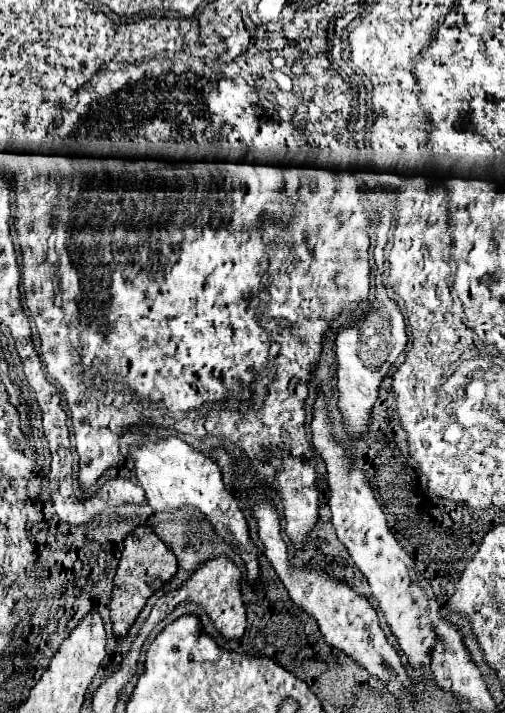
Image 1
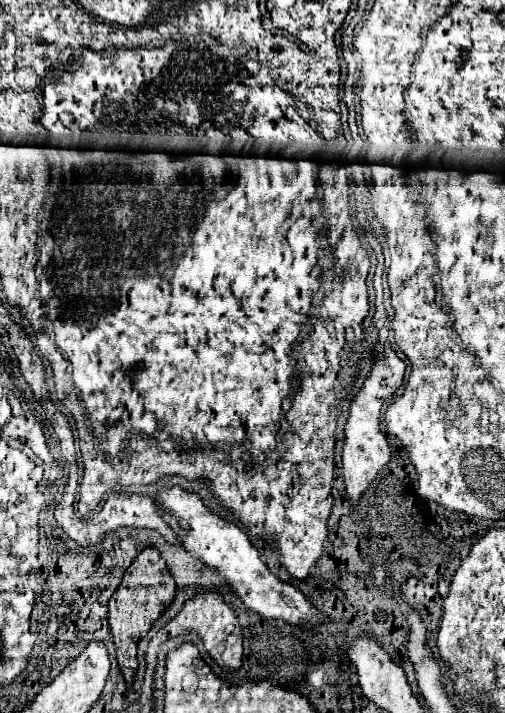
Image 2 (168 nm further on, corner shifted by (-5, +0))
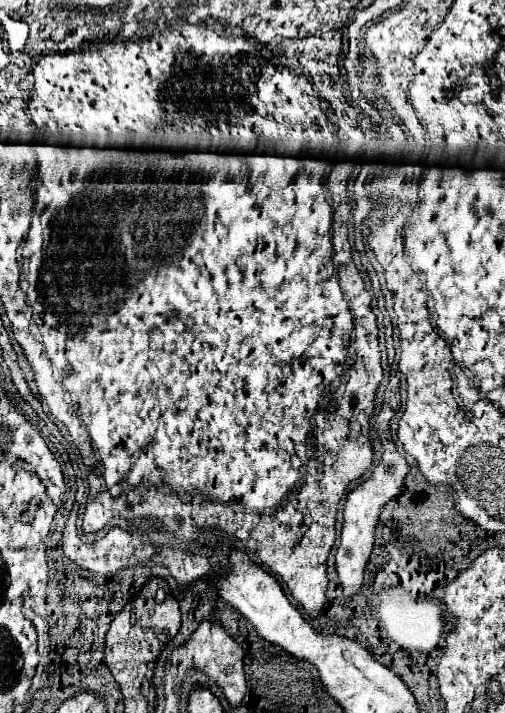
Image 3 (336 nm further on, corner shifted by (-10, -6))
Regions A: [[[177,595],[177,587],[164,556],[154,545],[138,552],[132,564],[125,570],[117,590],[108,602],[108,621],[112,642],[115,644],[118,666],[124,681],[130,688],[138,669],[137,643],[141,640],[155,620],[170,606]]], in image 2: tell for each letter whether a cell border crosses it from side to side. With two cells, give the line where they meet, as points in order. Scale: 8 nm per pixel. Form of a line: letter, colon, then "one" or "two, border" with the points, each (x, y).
A: one

